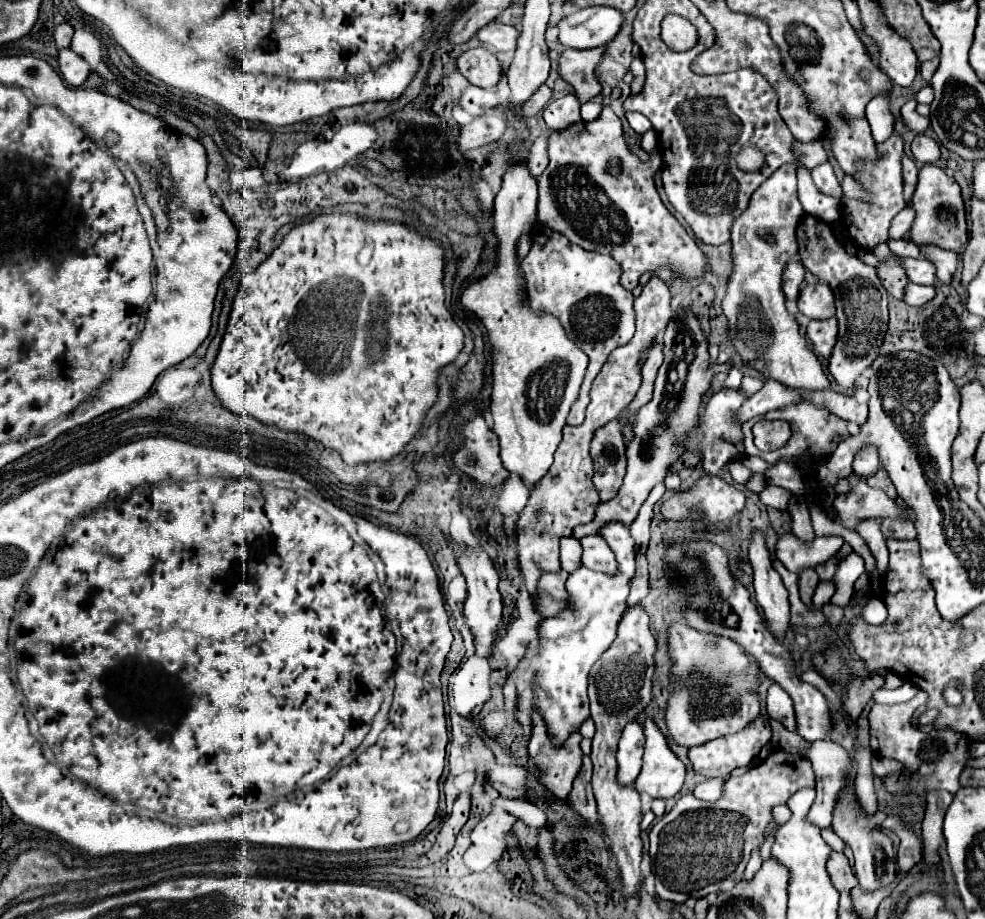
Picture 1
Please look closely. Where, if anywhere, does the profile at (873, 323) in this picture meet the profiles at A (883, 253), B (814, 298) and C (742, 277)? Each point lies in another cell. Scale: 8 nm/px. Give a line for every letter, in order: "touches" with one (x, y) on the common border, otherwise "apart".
A: touches (880, 282)
B: touches (832, 293)
C: touches (795, 234)

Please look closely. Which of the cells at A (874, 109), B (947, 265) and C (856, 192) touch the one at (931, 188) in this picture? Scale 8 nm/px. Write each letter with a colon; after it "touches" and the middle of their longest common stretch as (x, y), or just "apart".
A: apart
B: touches (939, 247)
C: apart

